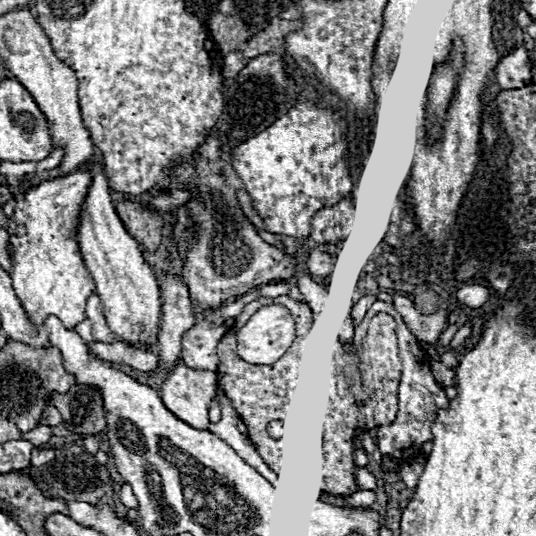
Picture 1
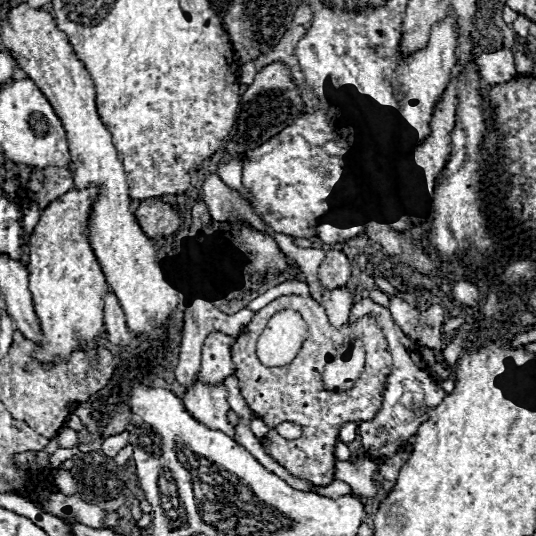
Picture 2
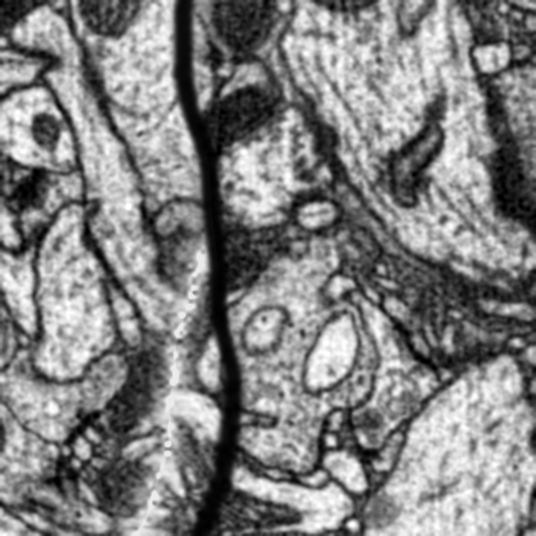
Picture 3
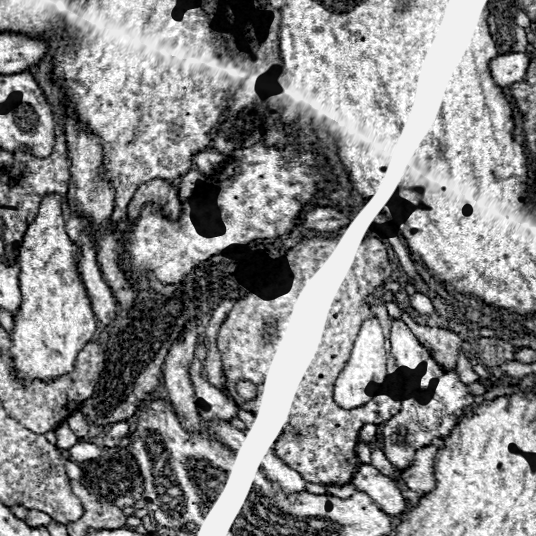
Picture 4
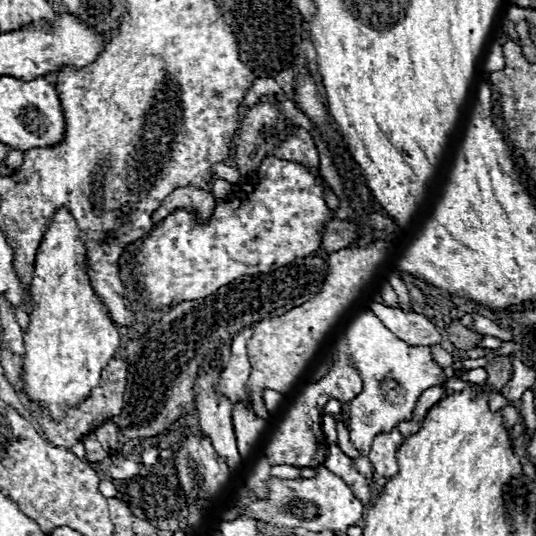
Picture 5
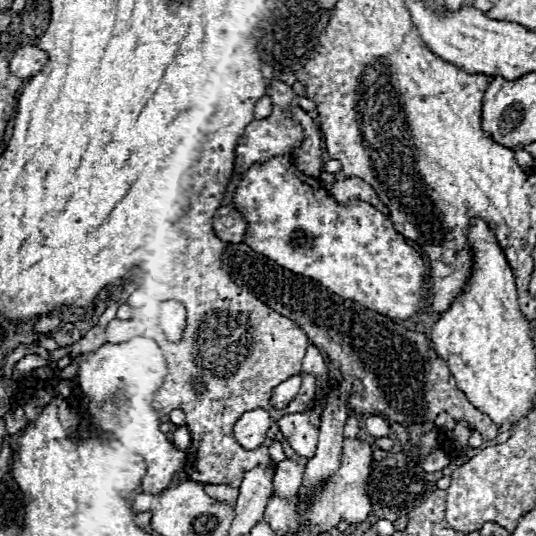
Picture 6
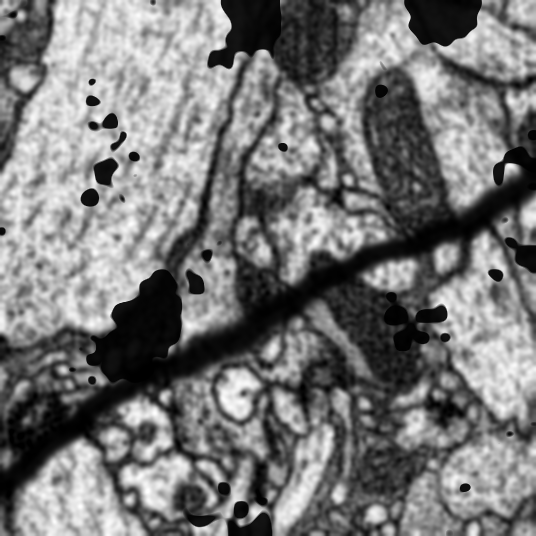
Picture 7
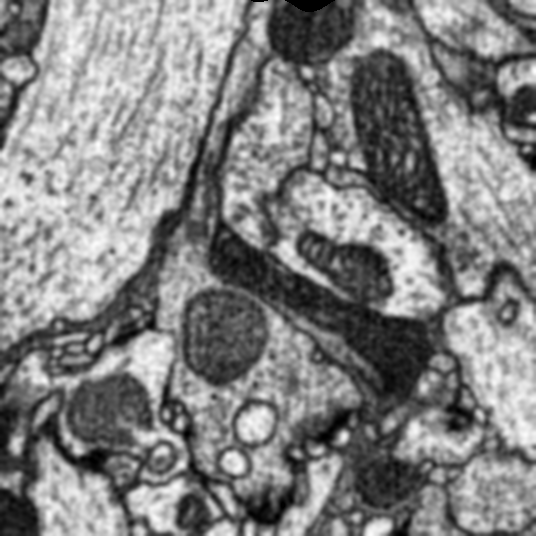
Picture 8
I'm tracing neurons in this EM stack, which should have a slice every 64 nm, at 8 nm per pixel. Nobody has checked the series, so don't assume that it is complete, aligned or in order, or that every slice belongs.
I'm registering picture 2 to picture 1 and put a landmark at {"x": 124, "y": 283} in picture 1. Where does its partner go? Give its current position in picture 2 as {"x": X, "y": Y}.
{"x": 142, "y": 288}

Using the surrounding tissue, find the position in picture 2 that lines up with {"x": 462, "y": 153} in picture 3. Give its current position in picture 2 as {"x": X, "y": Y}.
{"x": 470, "y": 161}

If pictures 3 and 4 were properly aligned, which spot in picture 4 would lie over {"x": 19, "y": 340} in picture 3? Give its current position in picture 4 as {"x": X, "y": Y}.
{"x": 6, "y": 330}

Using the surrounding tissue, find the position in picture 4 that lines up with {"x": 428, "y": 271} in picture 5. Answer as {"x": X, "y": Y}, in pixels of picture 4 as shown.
{"x": 462, "y": 288}

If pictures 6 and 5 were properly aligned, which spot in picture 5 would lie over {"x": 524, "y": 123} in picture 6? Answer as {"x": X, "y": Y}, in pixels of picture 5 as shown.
{"x": 15, "y": 120}

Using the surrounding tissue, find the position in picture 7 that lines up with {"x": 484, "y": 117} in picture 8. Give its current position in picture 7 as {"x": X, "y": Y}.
{"x": 499, "y": 143}

